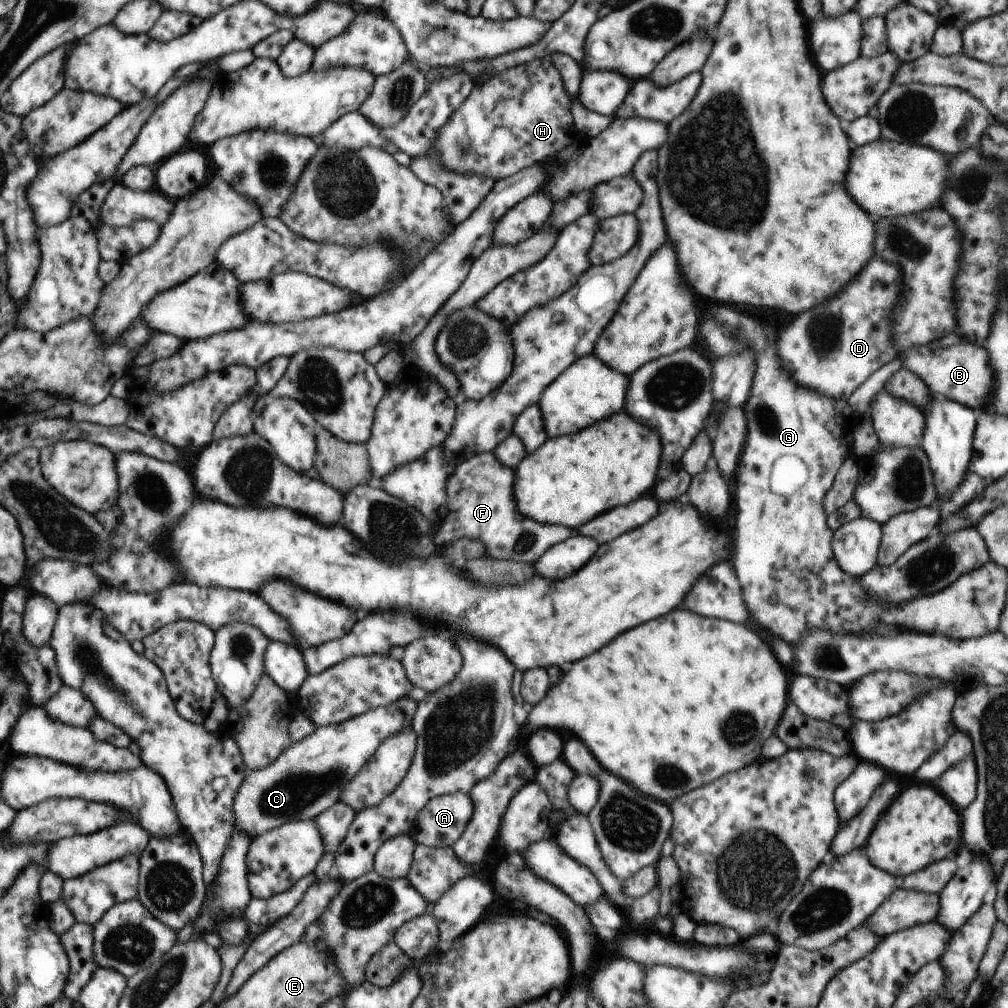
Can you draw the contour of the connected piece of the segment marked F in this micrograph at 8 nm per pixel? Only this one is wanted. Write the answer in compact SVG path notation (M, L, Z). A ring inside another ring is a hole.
M478 454L456 468L447 482L449 496L448 518L442 522L436 544L444 544L448 540L458 540L462 536L482 540L486 546L486 554L490 558L500 560L516 560L516 562L536 562L550 546L572 536L572 530L566 526L544 526L536 520L520 516L516 510L516 502L512 496L514 472L502 466L492 454Z

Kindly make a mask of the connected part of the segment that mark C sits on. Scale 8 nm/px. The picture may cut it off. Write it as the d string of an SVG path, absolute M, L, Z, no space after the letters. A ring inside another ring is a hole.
M408 697L399 698L395 703L378 707L364 714L355 716L335 725L317 727L317 729L302 740L291 743L290 746L266 768L256 769L248 773L238 790L234 802L235 830L247 833L252 839L265 832L277 829L285 822L314 820L323 810L338 802L339 794L347 782L361 770L364 763L375 754L380 743L404 727L411 726L417 704Z

